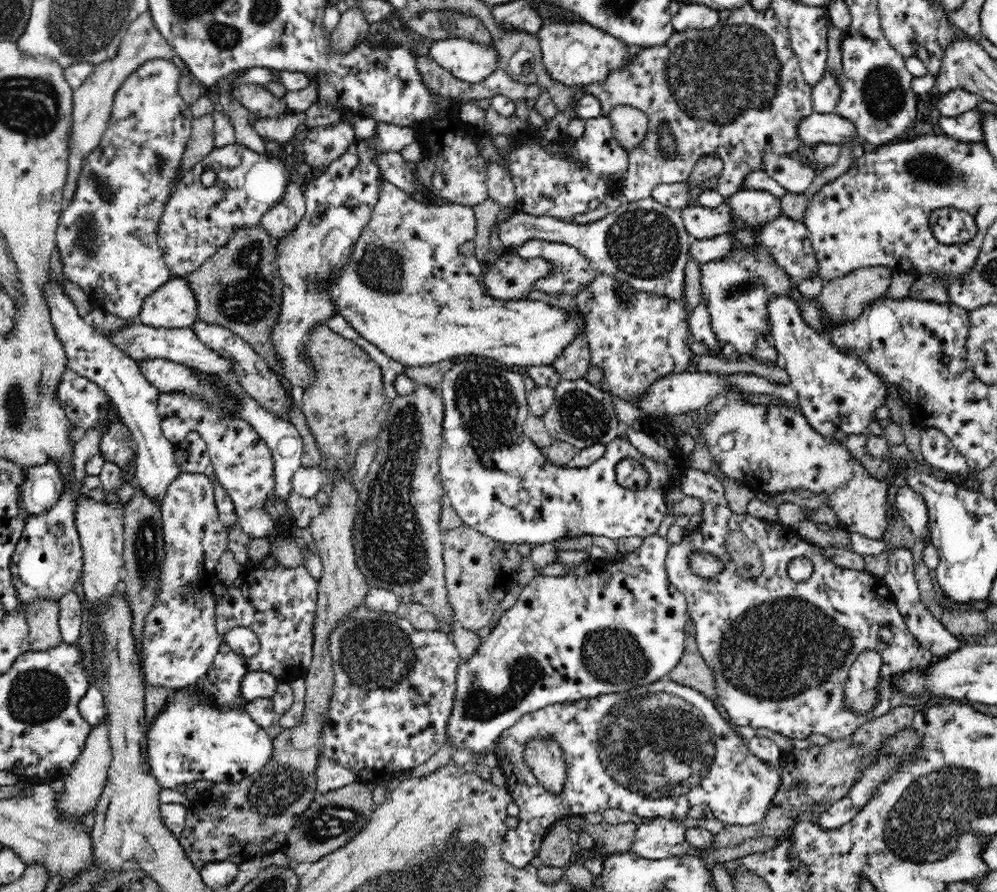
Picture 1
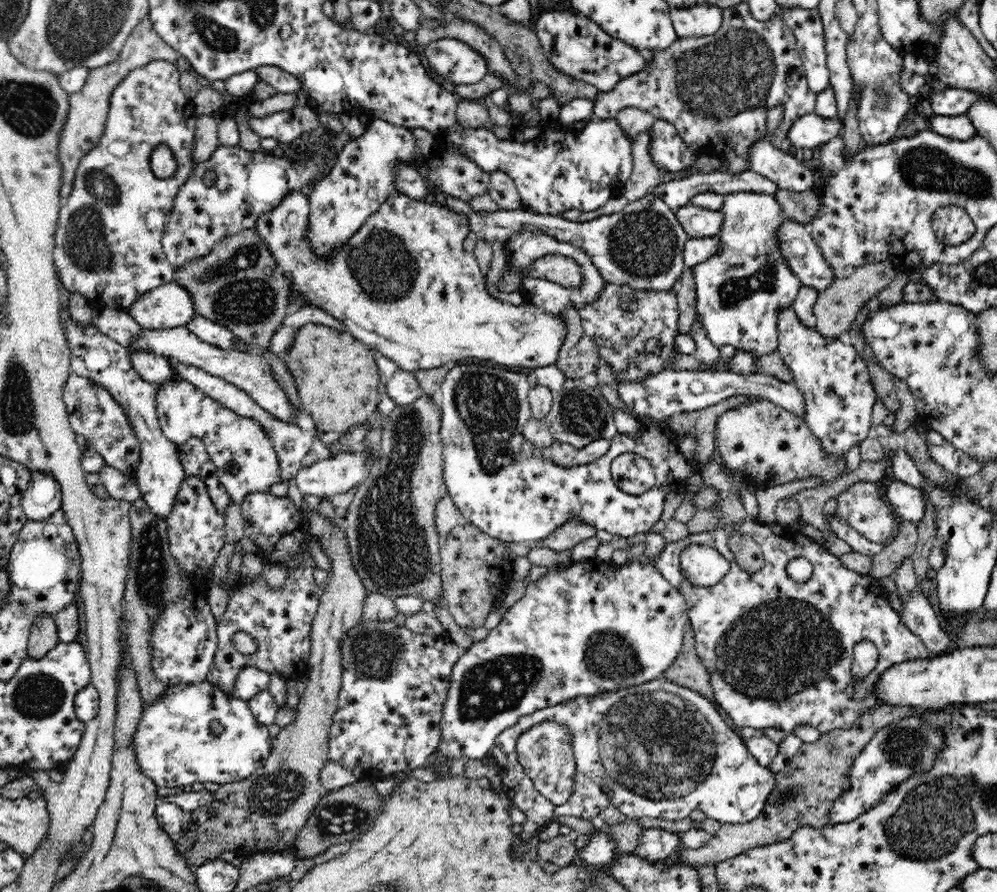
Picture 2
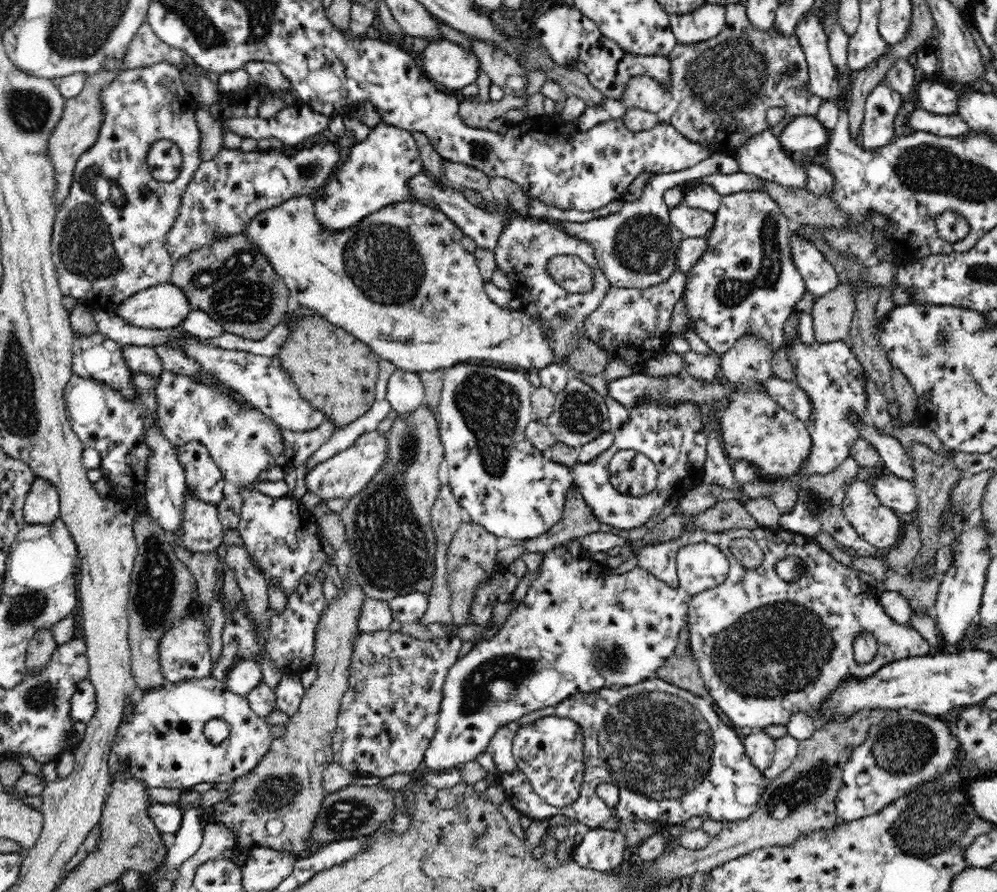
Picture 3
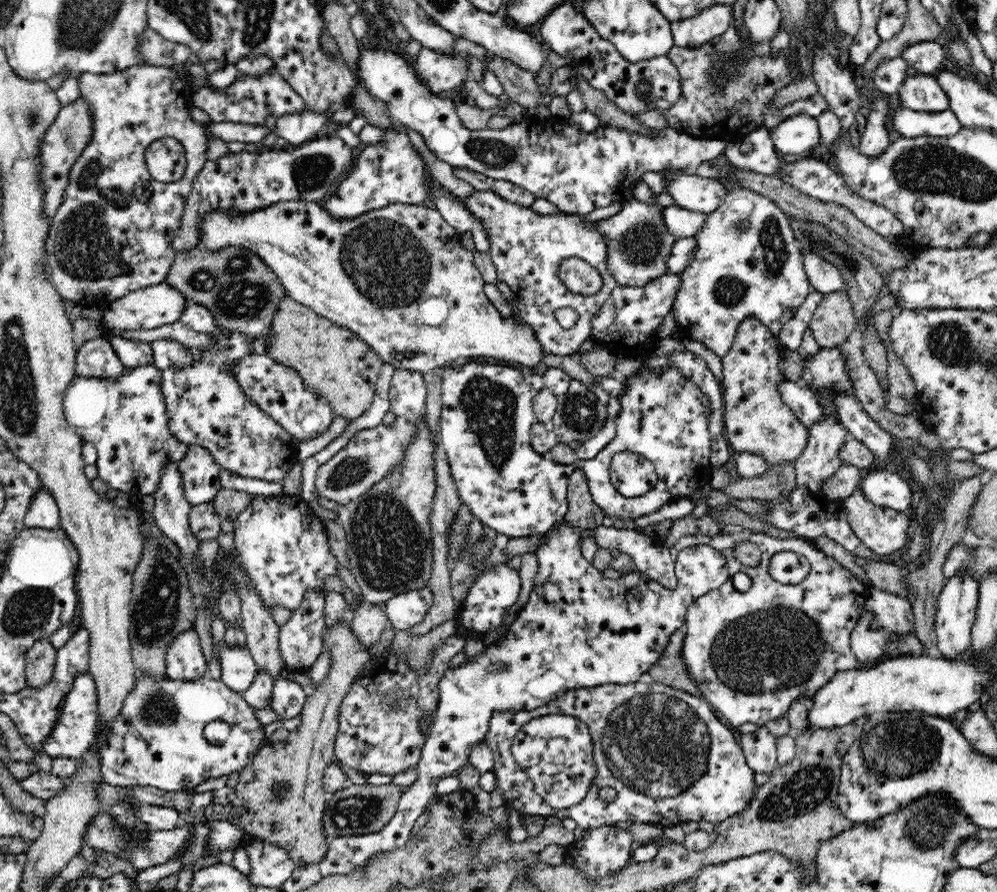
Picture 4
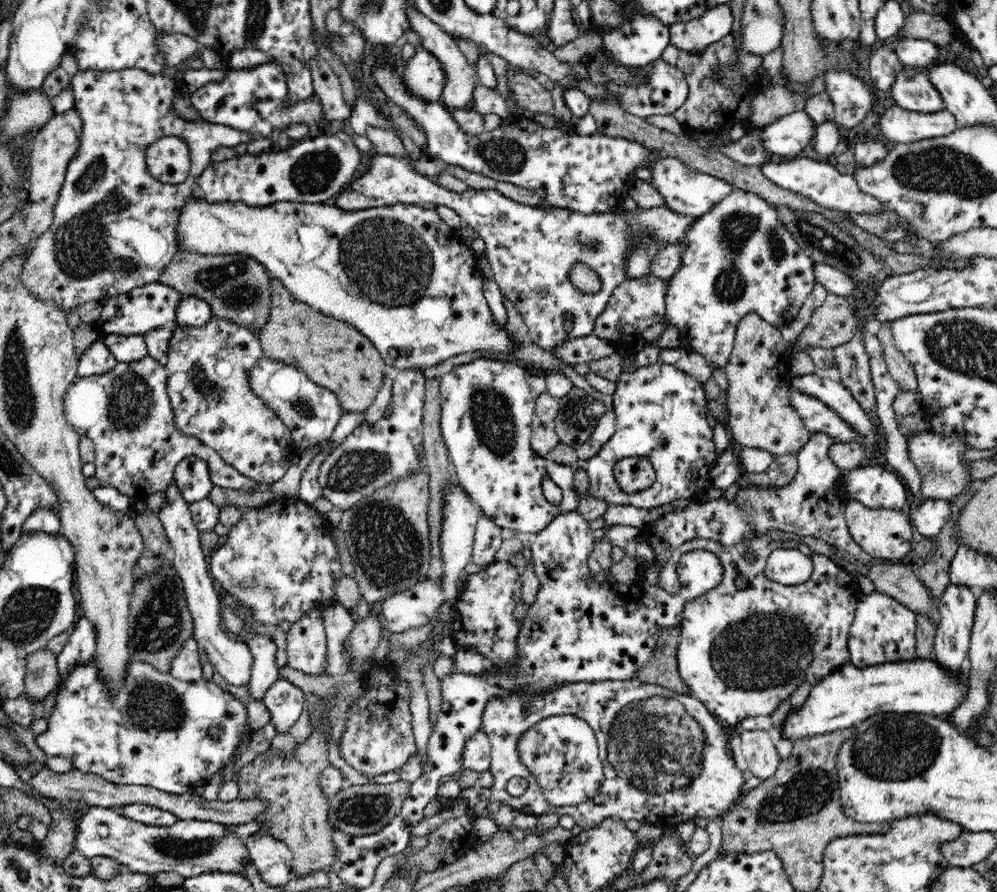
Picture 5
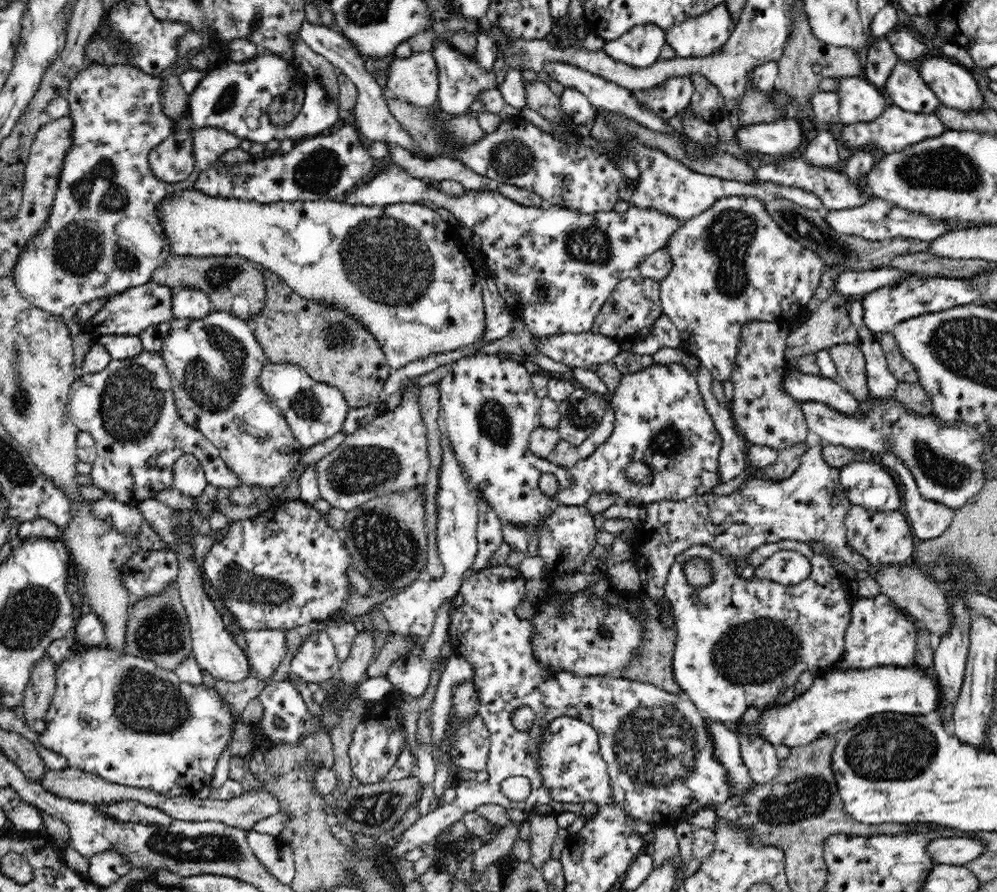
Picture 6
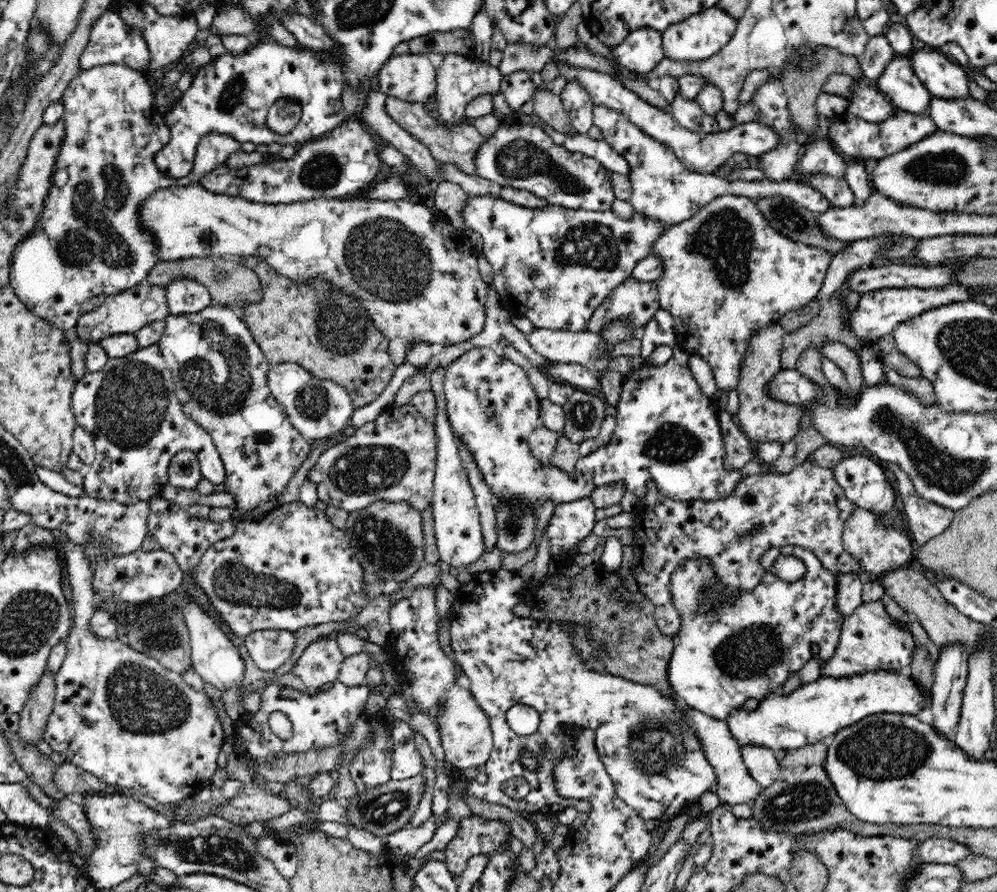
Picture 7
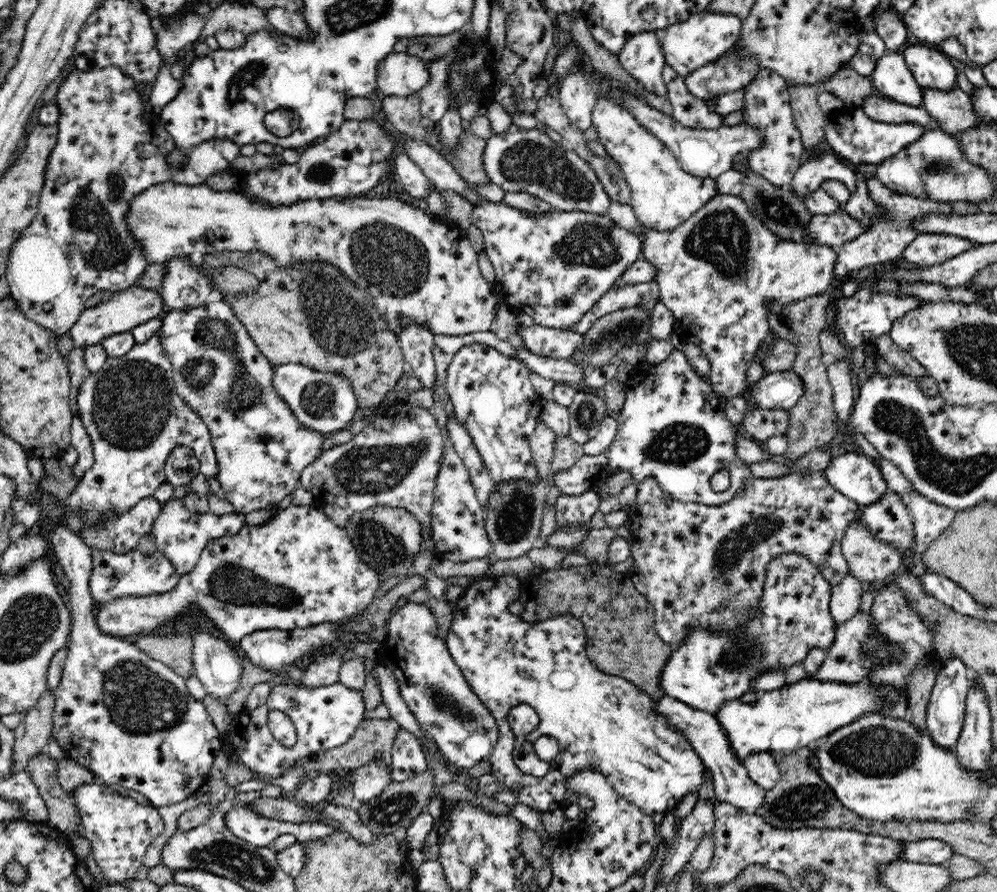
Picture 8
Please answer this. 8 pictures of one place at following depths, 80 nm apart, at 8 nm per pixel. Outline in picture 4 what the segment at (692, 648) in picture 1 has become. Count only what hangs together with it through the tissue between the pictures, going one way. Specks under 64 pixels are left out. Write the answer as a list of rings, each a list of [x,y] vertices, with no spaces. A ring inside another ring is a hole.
[[[684,627],[675,630],[670,635],[667,647],[661,652],[660,658],[647,673],[655,682],[701,697],[699,688],[686,672],[682,654],[684,637]]]

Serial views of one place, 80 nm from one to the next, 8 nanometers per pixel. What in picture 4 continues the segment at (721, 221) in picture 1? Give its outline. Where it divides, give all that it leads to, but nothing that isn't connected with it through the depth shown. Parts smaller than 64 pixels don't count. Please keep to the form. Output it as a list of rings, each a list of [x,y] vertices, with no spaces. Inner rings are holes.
[[[676,205],[667,206],[661,212],[666,229],[677,239],[696,236],[708,218],[704,213],[690,212]]]

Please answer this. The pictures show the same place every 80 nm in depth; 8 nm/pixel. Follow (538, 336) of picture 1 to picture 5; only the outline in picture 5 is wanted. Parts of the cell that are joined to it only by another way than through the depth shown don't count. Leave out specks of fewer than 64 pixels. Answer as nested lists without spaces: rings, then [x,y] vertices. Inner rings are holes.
[[[191,196],[180,211],[176,238],[181,251],[190,251],[207,256],[244,254],[258,261],[267,270],[270,278],[280,280],[283,283],[283,286],[292,294],[293,298],[301,300],[309,307],[324,313],[324,315],[344,321],[358,329],[360,333],[364,334],[364,337],[372,342],[387,367],[394,367],[397,370],[414,369],[424,371],[426,368],[440,364],[450,357],[478,350],[514,355],[514,345],[508,339],[508,331],[506,328],[499,328],[495,323],[490,307],[484,297],[483,282],[485,277],[478,266],[479,264],[476,264],[478,254],[461,241],[456,228],[447,226],[440,219],[435,207],[398,203],[371,209],[347,211],[338,208],[332,202],[284,201],[273,202],[266,206],[248,206],[242,202],[208,203]]]

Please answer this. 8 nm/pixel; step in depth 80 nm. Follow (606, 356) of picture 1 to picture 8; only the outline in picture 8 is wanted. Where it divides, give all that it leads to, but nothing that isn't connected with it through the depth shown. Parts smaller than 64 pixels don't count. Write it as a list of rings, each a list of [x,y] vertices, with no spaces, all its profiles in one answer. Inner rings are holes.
[[[655,280],[621,288],[613,287],[596,301],[596,304],[576,322],[572,330],[578,334],[584,334],[598,318],[609,312],[628,307],[640,307],[651,314],[659,298],[659,287]]]

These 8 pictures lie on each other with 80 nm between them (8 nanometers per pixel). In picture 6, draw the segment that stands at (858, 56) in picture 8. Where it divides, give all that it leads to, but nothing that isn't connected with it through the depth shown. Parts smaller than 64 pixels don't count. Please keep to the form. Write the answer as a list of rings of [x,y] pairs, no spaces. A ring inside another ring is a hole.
[[[875,38],[863,61],[864,78],[877,88],[882,88],[888,80],[888,75],[899,61],[899,56],[893,51],[886,38]]]

